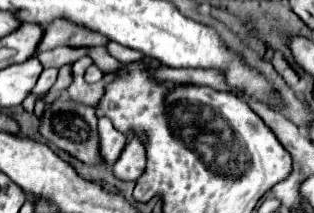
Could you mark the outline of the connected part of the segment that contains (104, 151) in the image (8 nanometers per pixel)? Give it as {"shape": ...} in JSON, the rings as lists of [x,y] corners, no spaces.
{"shape":[[[100,117],[100,125],[98,125],[98,135],[100,135],[100,157],[104,167],[112,167],[114,161],[120,155],[120,149],[126,143],[126,137],[114,129],[112,121],[108,121],[106,117]]]}

